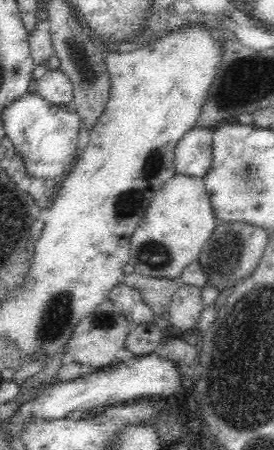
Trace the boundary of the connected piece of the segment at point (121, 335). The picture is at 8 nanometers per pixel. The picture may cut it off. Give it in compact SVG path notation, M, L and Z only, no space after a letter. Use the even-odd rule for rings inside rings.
M111 301L102 302L85 318L78 321L67 342L69 356L86 369L98 370L117 362L116 352L125 348L127 336L134 324L128 321Z

